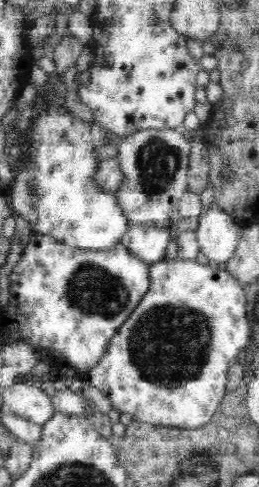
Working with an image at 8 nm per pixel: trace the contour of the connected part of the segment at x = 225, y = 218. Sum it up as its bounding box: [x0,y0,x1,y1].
[195,203,241,263]

